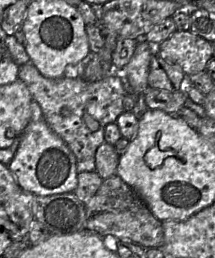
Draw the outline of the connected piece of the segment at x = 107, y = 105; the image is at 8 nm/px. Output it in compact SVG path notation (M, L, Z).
M28 62L19 66L18 78L27 85L33 100L39 104L46 123L63 139L75 155L78 173L95 171L95 154L97 148L105 142L105 127L109 123L115 123L118 116L125 111L123 98L127 92L122 83L122 80L127 78L125 67L115 71L113 76L107 76L95 82L88 82L79 77L50 79L43 76L32 62Z

